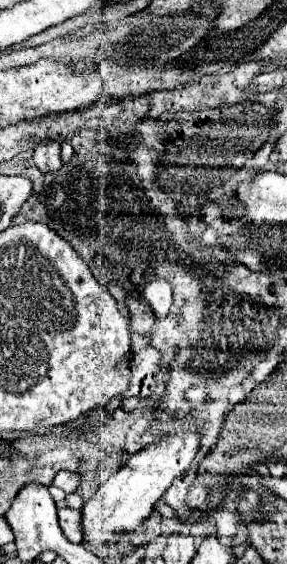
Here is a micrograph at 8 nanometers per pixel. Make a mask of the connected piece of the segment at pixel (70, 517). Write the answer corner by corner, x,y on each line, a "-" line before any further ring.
58,506
60,528
62,528
64,536
66,536
70,542
76,542
76,544
82,540
80,518
82,518
82,512
80,512
80,510
72,510
72,508
62,508
62,506

